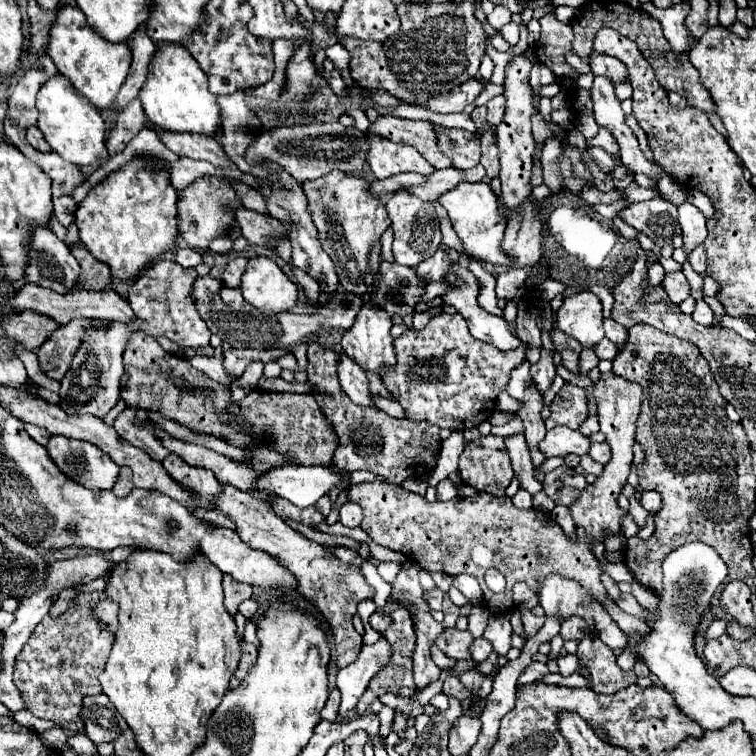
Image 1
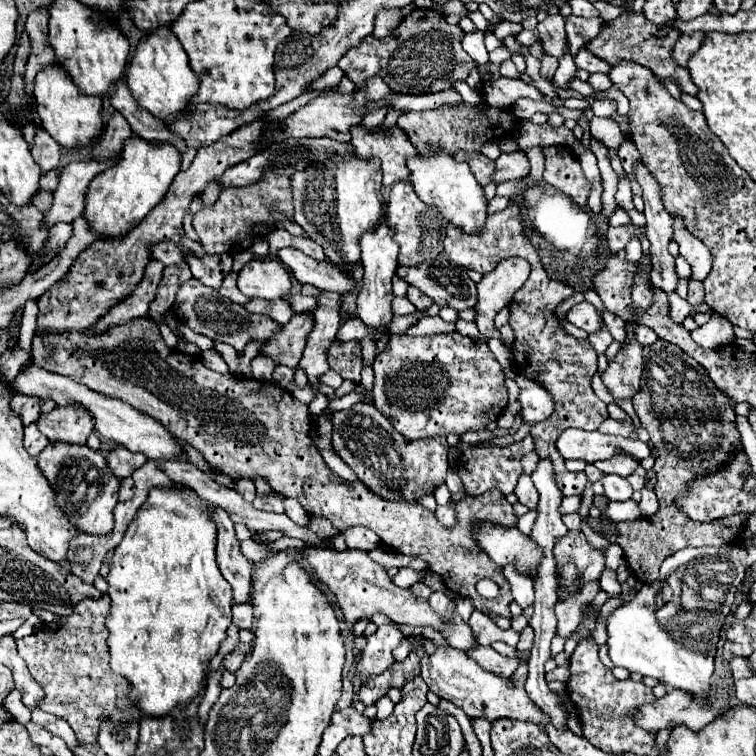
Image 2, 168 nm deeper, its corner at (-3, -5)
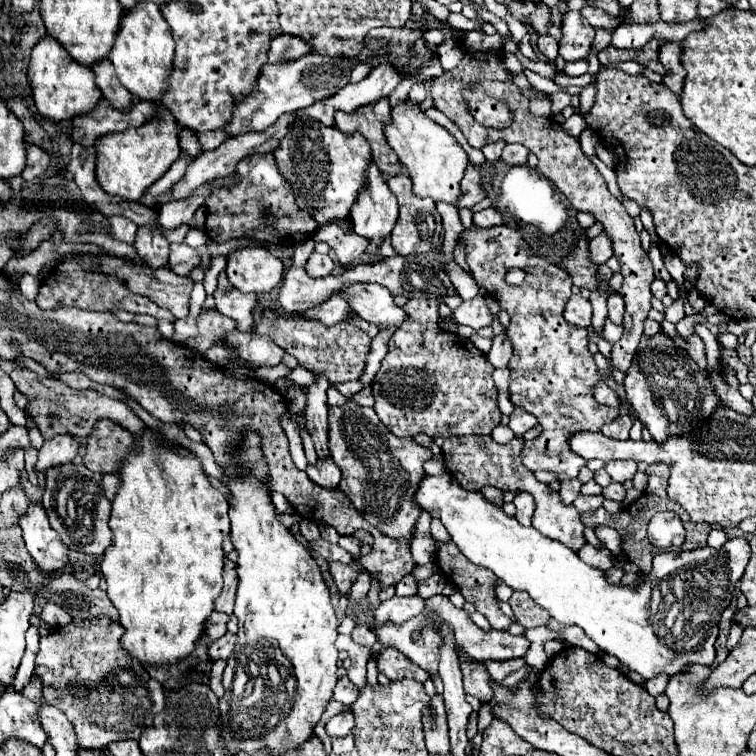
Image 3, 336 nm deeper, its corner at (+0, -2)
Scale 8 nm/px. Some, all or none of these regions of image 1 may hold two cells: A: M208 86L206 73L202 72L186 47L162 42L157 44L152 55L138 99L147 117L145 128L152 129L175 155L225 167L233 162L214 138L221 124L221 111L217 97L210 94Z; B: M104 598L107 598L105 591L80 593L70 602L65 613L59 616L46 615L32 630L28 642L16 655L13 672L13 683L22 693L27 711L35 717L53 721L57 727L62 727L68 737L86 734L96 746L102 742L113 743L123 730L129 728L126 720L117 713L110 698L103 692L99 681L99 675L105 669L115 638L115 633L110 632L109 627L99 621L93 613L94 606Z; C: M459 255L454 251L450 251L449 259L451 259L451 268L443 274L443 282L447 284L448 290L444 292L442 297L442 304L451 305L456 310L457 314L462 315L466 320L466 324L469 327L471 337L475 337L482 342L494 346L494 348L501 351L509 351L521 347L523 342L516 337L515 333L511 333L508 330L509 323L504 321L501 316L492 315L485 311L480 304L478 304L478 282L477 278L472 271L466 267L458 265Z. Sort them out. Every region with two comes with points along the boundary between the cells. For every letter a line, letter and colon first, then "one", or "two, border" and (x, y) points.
A: two, border (147, 120), (173, 132), (194, 132), (213, 137)
B: two, border (102, 692), (88, 695), (82, 701), (80, 712), (83, 721), (82, 732)
C: one

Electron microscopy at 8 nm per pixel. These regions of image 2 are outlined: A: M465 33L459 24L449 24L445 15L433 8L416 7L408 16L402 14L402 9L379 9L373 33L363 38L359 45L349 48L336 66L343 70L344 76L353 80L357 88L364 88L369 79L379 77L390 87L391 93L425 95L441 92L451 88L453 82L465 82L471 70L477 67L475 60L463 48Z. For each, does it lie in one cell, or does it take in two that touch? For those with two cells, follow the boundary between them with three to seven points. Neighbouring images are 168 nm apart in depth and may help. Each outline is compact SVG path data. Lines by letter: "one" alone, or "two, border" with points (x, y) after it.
A: two, border (404, 16), (400, 24), (387, 37), (375, 38), (372, 34)

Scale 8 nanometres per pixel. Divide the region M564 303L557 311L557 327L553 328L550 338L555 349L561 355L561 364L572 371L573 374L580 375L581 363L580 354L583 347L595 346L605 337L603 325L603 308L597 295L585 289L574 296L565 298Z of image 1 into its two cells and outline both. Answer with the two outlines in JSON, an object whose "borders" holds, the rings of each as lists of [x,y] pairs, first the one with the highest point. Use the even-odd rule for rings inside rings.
{"borders":[[[[585,289],[574,296],[565,298],[564,303],[557,311],[557,327],[566,335],[571,335],[580,342],[583,347],[595,346],[605,337],[603,325],[603,308],[597,295]]],[[[553,328],[550,338],[553,341],[555,349],[561,355],[561,364],[572,371],[573,374],[580,375],[581,363],[580,354],[582,352],[583,345],[571,335],[566,335],[559,328]]]]}

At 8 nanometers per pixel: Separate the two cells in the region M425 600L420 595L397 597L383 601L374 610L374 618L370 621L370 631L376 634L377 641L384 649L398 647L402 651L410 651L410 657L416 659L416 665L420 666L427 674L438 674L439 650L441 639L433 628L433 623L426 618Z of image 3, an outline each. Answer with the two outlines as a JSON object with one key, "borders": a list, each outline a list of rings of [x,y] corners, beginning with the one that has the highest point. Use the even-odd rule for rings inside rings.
{"borders":[[[[420,595],[397,597],[383,601],[374,610],[374,618],[377,625],[382,626],[386,622],[402,624],[414,616],[424,614],[425,600]]],[[[425,614],[414,616],[402,624],[386,622],[379,626],[372,619],[369,625],[384,649],[398,647],[410,651],[410,657],[416,659],[416,665],[424,672],[438,674],[441,639]]]]}

